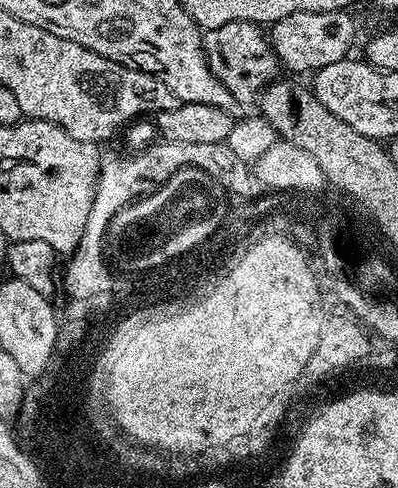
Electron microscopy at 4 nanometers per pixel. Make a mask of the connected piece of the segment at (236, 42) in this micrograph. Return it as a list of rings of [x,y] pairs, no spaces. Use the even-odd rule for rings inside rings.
[[[230,22],[216,30],[206,31],[203,34],[203,51],[213,76],[217,76],[217,80],[229,88],[233,100],[237,100],[243,108],[254,107],[263,91],[276,81],[278,74],[275,73],[281,70],[271,39],[257,22]],[[219,58],[223,66],[219,66]]]

